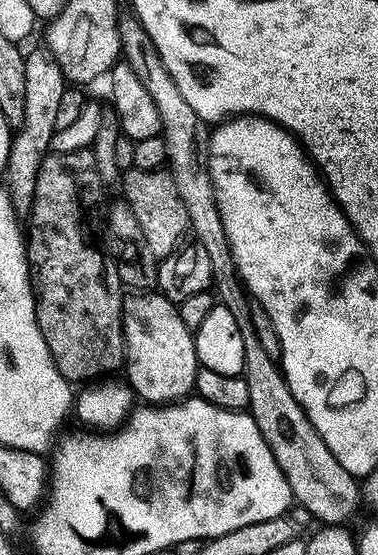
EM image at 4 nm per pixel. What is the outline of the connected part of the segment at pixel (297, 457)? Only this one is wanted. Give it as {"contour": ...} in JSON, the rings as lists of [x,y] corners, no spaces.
{"contour":[[[142,27],[134,28],[129,30],[128,33],[126,30],[121,41],[121,49],[122,52],[127,52],[126,64],[130,65],[131,70],[137,75],[137,79],[141,79],[141,83],[145,83],[145,91],[149,91],[153,103],[157,103],[157,111],[161,115],[161,123],[163,124],[161,136],[167,145],[169,169],[189,211],[190,232],[198,245],[205,247],[205,251],[209,254],[209,263],[213,267],[213,292],[218,304],[227,309],[229,315],[233,315],[233,319],[237,319],[237,327],[241,327],[241,339],[245,339],[245,367],[243,368],[242,377],[245,379],[245,383],[249,383],[249,403],[251,404],[249,412],[251,418],[257,423],[265,443],[269,443],[269,451],[273,451],[273,459],[277,459],[277,467],[281,467],[281,471],[291,488],[291,496],[297,502],[298,508],[300,505],[305,512],[312,513],[317,520],[323,521],[321,523],[324,526],[350,526],[350,521],[358,515],[359,509],[361,510],[360,482],[352,473],[345,471],[345,467],[341,467],[341,463],[337,463],[337,455],[333,455],[333,451],[329,451],[329,447],[325,447],[325,439],[321,439],[317,427],[313,427],[309,415],[305,415],[305,411],[297,403],[293,393],[289,391],[289,387],[283,379],[282,368],[277,364],[276,358],[270,357],[266,353],[265,347],[261,347],[261,339],[257,339],[257,331],[253,327],[253,319],[251,318],[253,305],[243,283],[239,280],[239,268],[233,259],[229,235],[225,235],[225,223],[221,219],[221,211],[215,194],[215,184],[211,178],[212,156],[209,126],[207,122],[200,119],[197,111],[193,111],[193,107],[189,107],[189,103],[183,98],[181,91],[177,91],[177,85],[173,83],[173,79],[168,75],[167,69],[163,66],[159,54],[155,52],[155,45],[148,37],[147,32]]]}

